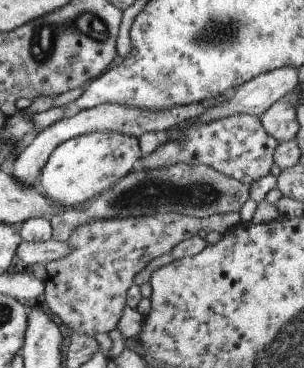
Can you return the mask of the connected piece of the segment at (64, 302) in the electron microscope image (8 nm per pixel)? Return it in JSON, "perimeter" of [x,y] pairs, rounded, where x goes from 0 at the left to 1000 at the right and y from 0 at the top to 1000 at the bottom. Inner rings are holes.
{"perimeter":[[[543,576],[313,595],[299,606],[247,611],[214,655],[234,671],[227,693],[148,717],[141,823],[201,867],[224,899],[253,910],[359,905],[401,859],[414,793],[438,774],[438,753],[484,726],[484,712],[559,690],[582,660],[648,639],[651,628],[740,636],[786,606],[786,576],[694,582],[678,592]]]}

